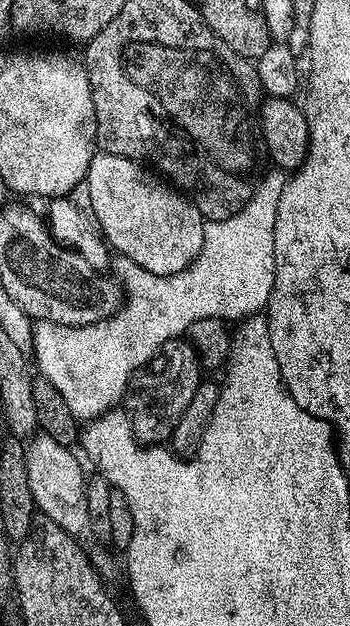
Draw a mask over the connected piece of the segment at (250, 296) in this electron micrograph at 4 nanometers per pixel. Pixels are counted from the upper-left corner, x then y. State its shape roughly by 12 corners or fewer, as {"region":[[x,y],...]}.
{"region":[[285,171],[206,220],[171,276],[115,255],[128,295],[88,326],[33,325],[33,363],[78,421],[200,318],[269,305]]}

